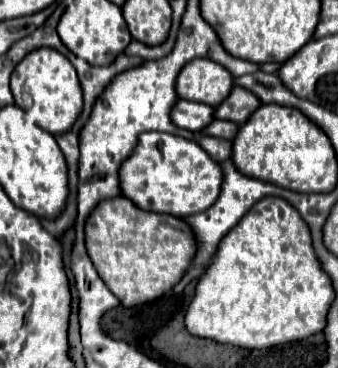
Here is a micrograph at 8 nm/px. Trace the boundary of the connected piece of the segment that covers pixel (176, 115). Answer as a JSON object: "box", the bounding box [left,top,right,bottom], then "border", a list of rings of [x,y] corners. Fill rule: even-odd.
{"box":[169,99,213,131],"border":[[[177,99],[169,117],[181,129],[201,131],[213,121],[213,107],[187,99]]]}

